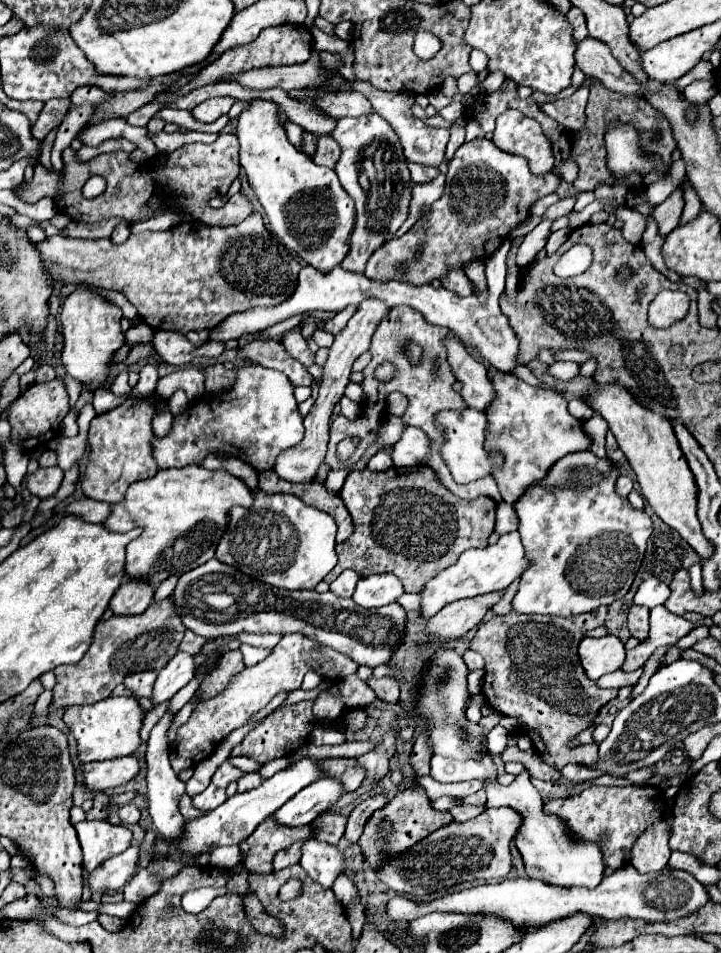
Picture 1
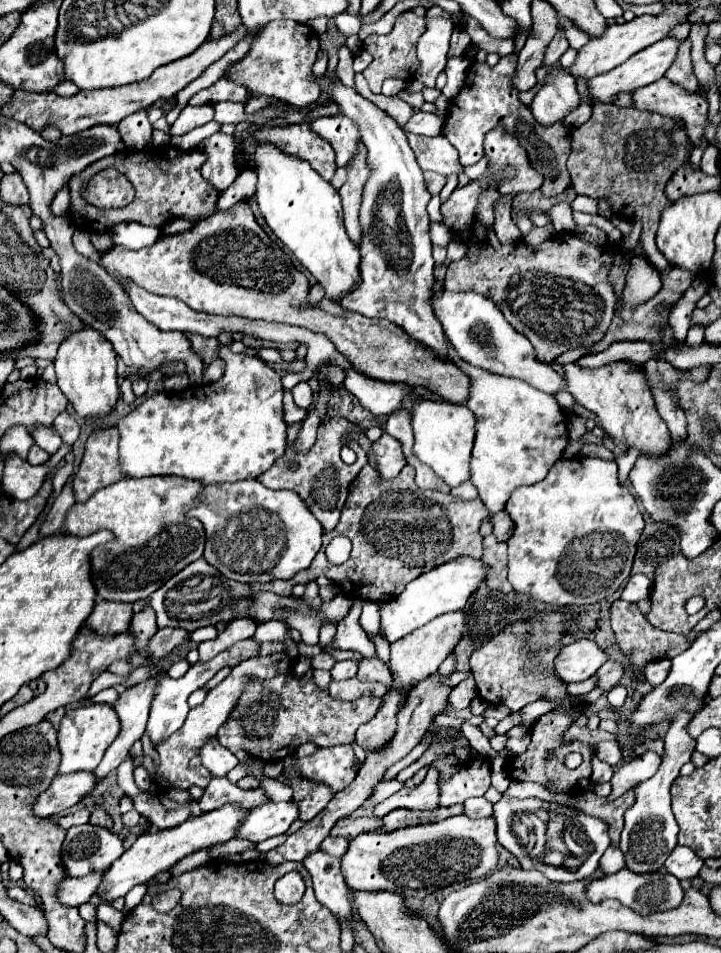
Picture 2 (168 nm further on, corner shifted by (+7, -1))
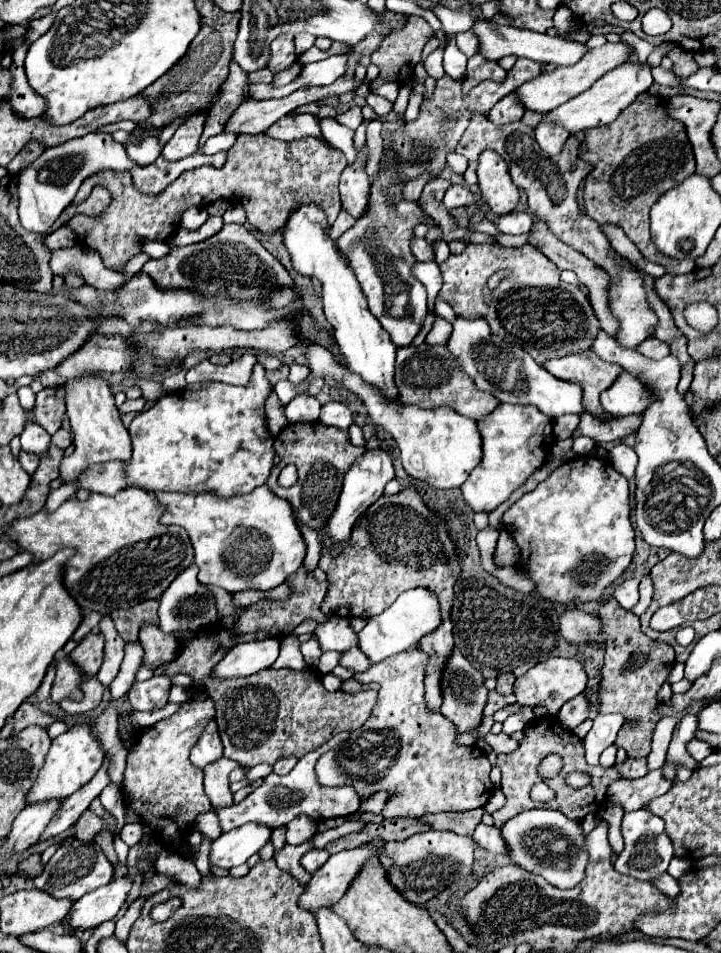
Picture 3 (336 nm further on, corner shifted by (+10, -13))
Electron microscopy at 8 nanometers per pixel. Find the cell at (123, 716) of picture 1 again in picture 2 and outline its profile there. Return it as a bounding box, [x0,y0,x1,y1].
[58,704,122,774]

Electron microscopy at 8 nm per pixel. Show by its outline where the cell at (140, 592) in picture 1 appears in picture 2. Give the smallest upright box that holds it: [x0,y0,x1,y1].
[86,600,132,634]

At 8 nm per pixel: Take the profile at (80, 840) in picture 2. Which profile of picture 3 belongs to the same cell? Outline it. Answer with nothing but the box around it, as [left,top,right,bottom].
[35,840,113,900]

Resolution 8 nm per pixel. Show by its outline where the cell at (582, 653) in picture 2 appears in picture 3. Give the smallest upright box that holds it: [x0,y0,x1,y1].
[513,658,587,714]

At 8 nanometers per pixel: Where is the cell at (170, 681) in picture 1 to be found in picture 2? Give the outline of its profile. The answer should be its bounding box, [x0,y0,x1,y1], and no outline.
[94,676,162,778]

